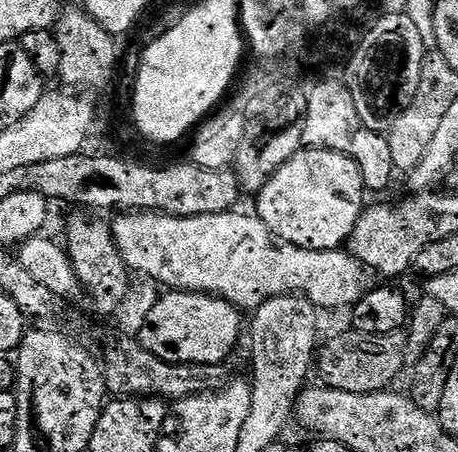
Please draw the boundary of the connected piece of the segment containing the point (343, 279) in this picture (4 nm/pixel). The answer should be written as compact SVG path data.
M133 210L128 214L117 214L111 220L113 241L128 266L130 273L142 272L158 280L169 290L179 292L206 292L217 296L238 310L254 310L265 300L276 296L296 294L304 297L316 309L347 306L360 302L371 287L370 273L348 250L303 250L299 246L283 244L267 230L267 226L256 214L244 216L241 210L223 214L202 216L174 216L152 210Z

